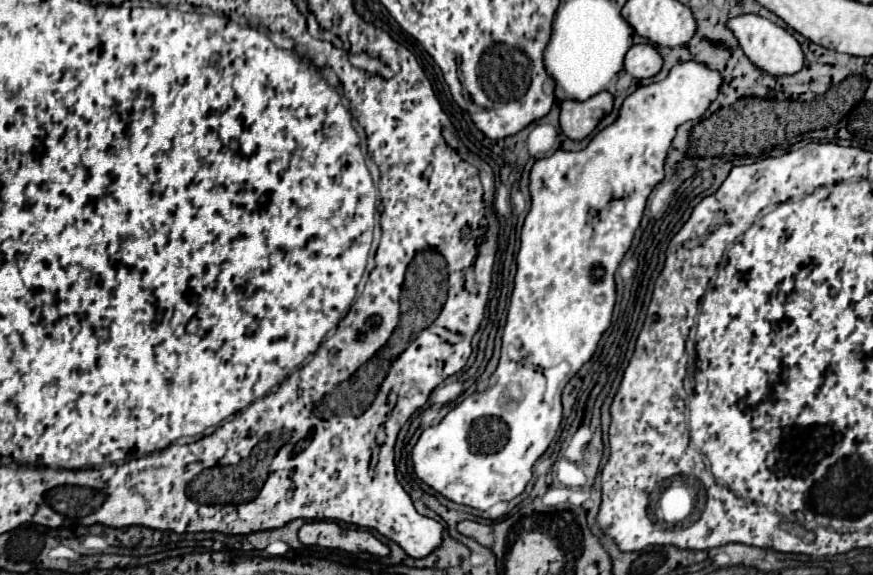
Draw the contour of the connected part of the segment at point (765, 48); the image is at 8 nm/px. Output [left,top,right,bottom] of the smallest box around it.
[727,15,803,75]

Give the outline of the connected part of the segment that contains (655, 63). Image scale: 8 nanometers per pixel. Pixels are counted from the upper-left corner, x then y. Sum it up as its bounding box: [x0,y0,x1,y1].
[625,43,661,79]

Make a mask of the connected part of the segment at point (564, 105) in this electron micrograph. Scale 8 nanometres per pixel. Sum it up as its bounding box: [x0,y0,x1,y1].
[559,91,613,141]

